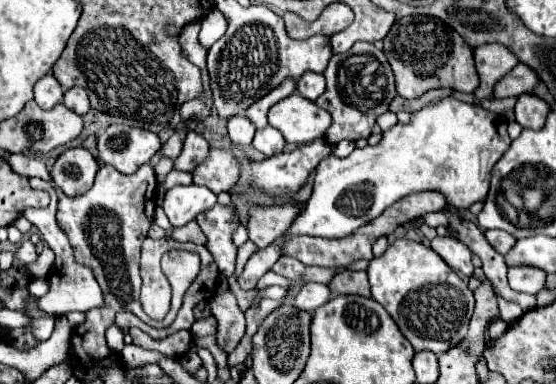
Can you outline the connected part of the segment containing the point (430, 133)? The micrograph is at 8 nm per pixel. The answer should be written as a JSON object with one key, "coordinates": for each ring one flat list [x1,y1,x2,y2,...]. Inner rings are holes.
{"coordinates":[[445,97,413,113,409,125,397,123,389,131,383,131,381,143,355,148,345,159,333,155,325,157,317,165,315,185,309,201,289,231,277,239,277,243,271,243,271,247,259,249,251,255,243,275,237,279,241,289,251,291,257,287,259,277,263,277,275,265,275,261,283,255,285,241,291,237,349,237,409,193,435,189,441,191,447,197,447,203,455,209,469,209,475,201,485,199,489,191,491,169,509,149,509,145,511,137,507,135,507,125,499,115,477,105]]}

